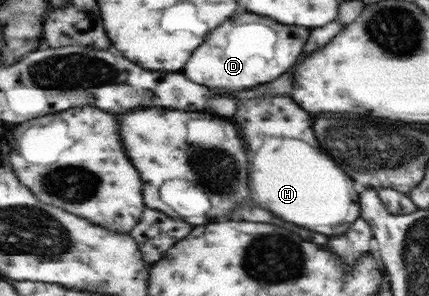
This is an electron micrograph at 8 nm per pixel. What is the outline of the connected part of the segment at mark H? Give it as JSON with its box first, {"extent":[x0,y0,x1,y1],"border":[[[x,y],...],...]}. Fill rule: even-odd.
{"extent":[250,137,360,236],"border":[[[267,137],[250,161],[250,189],[254,201],[282,217],[310,231],[333,236],[348,231],[360,217],[360,189],[350,175],[346,175],[336,161],[306,141],[285,137]]]}

